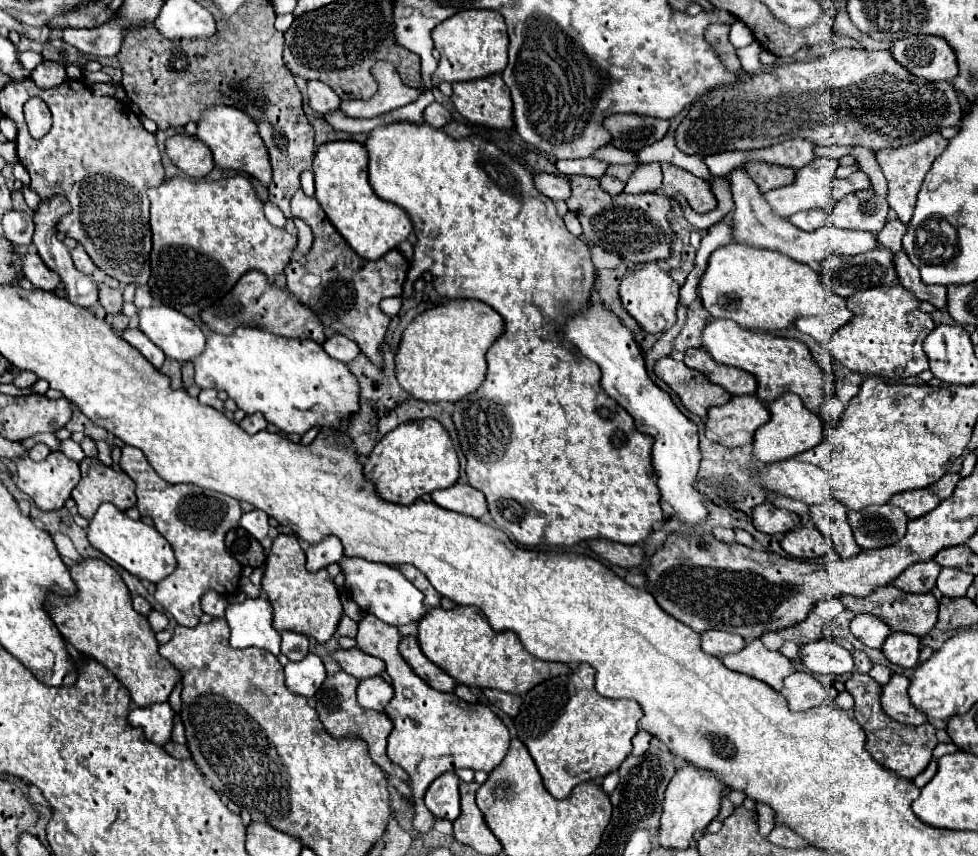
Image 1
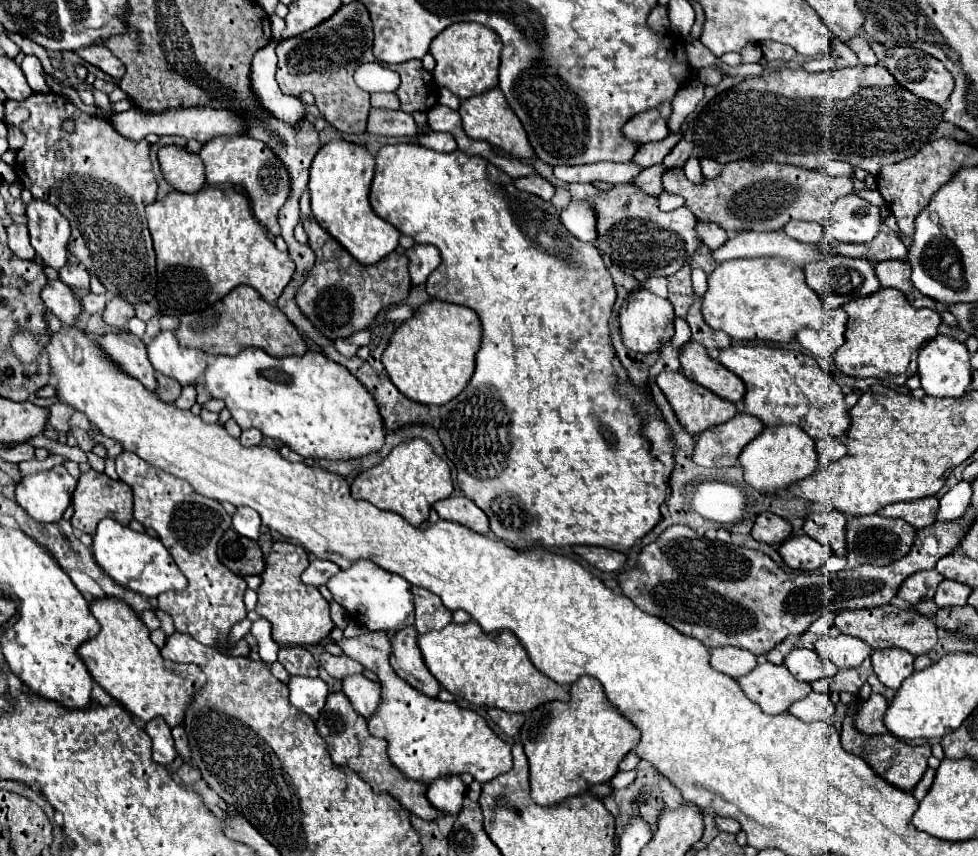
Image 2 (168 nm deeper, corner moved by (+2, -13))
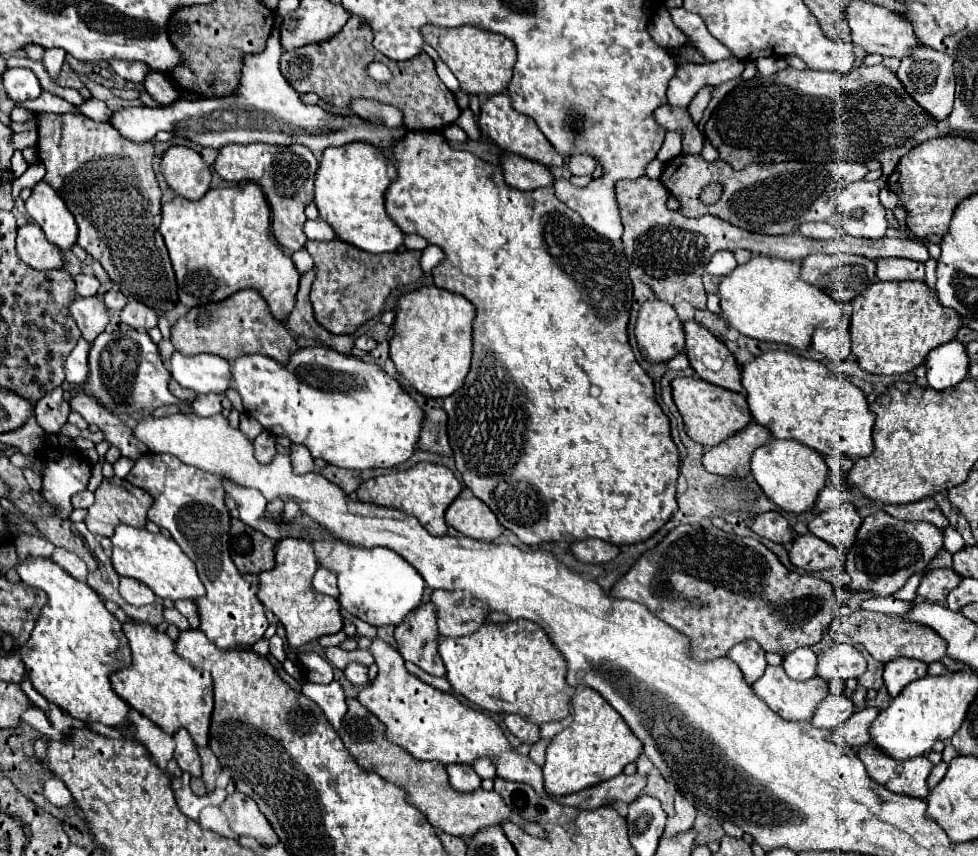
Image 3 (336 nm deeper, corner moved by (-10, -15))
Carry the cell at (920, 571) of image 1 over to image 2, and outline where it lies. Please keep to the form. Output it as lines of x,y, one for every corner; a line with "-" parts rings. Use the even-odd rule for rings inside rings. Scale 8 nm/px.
936,569
930,571
918,571
910,575
898,589
898,599
906,601
908,605
918,605
922,601
928,601
934,597
936,587
940,585
944,577
936,573

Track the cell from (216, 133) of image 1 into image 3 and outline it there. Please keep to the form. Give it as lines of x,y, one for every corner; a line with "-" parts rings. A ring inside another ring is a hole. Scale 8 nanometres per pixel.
268,143
226,145
218,151
214,169
224,181
258,183
272,209
272,235
278,241
278,245
282,245
290,251
298,251
304,247
304,243
306,243
306,235
302,231
302,227
306,223
304,209
308,203
312,203
314,175
318,169
318,161
308,147
304,147
304,145
268,145

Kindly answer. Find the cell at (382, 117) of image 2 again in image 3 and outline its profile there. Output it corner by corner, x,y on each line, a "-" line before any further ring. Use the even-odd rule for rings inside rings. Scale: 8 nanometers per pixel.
356,99
356,101
350,101
348,107
368,119
368,121
376,121
376,123
384,123
388,127
404,127
402,123
402,113
396,109
396,107
390,107
390,105
384,105
380,101
372,101
372,99

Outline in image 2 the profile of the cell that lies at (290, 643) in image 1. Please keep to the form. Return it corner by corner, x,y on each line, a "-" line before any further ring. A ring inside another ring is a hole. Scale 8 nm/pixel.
292,645
280,647
278,663
282,663
290,675
304,675
304,677
318,675
318,663
304,647
292,647

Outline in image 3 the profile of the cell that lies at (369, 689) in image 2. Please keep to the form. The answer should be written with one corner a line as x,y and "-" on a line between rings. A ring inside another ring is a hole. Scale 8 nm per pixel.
352,663
352,665
344,667
344,675
352,685
366,685
368,683
368,667
364,667
362,663

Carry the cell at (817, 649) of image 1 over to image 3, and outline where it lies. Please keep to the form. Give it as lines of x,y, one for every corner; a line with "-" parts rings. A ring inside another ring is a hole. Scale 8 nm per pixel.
800,647
784,655
782,667
790,675
790,679
796,681
806,681
810,677
816,677
816,653
810,647

